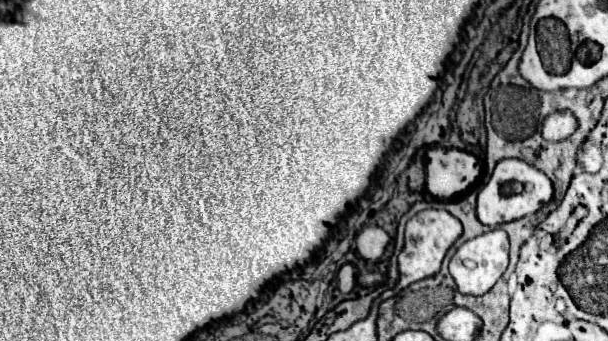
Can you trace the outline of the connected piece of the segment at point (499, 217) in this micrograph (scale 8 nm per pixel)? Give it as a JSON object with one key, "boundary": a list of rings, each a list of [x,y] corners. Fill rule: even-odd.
{"boundary":[[[502,159],[496,165],[490,181],[478,193],[478,219],[480,219],[480,223],[484,223],[488,227],[496,227],[496,225],[502,225],[502,223],[508,223],[508,221],[516,221],[516,219],[522,219],[526,215],[536,213],[542,205],[546,205],[552,199],[552,195],[554,195],[552,181],[540,169],[528,165],[522,159]],[[512,181],[520,181],[524,185],[524,191],[520,195],[510,191]]]}

